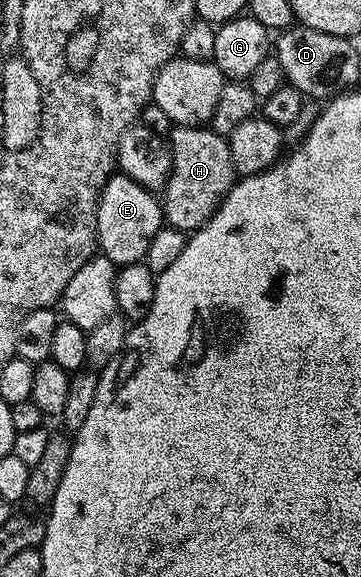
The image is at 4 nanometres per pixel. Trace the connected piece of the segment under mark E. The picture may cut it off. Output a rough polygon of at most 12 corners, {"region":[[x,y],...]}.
{"region":[[114,174],[97,200],[97,248],[140,264],[163,227],[163,204]]}

